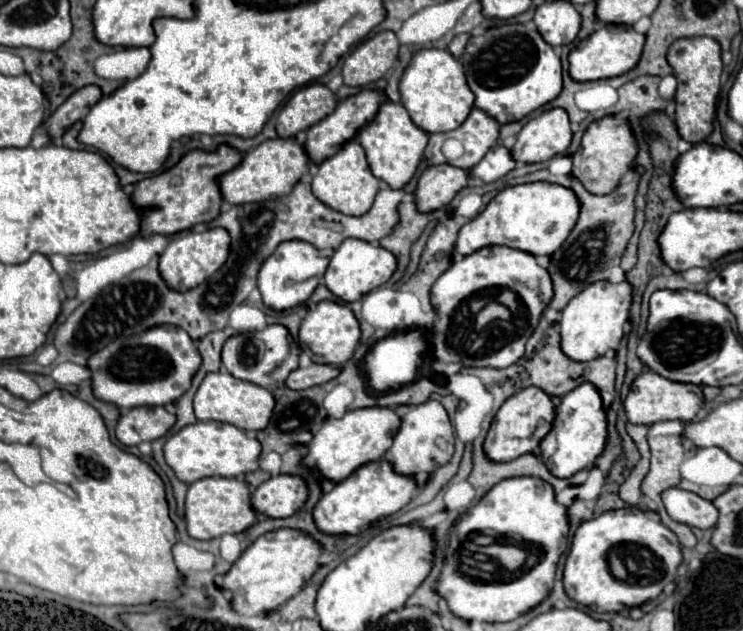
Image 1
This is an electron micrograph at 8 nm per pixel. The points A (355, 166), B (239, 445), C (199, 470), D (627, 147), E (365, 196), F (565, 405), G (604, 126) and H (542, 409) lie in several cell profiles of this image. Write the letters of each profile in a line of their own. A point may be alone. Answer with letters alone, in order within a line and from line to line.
A E
B C
D G
F
H

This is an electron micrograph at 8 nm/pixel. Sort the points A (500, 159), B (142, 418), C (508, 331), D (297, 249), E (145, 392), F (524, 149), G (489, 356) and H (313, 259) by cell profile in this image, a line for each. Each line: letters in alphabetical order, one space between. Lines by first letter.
A
B
C G
D H
E
F

